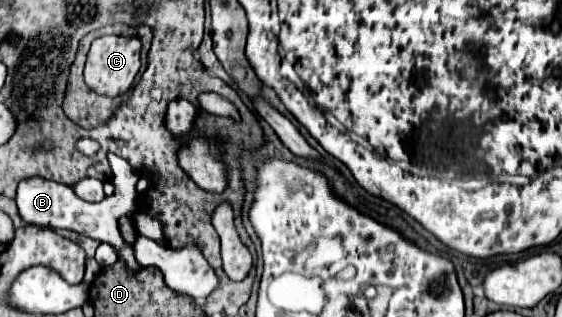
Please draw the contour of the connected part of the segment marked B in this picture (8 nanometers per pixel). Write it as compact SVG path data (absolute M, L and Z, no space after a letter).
M109 155L109 165L113 171L111 183L115 185L115 193L111 197L105 197L99 203L89 203L83 201L79 197L75 197L73 189L57 183L57 181L47 181L43 177L29 177L29 179L21 179L17 183L17 207L19 207L19 215L23 217L23 221L31 223L31 225L39 225L39 227L51 227L51 229L71 229L77 231L81 235L87 235L91 239L109 243L117 249L117 253L127 261L127 267L137 271L141 265L135 261L133 255L133 247L125 245L119 227L117 227L117 219L121 215L131 215L137 209L137 181L139 181L139 171L135 171L123 157L119 155Z

